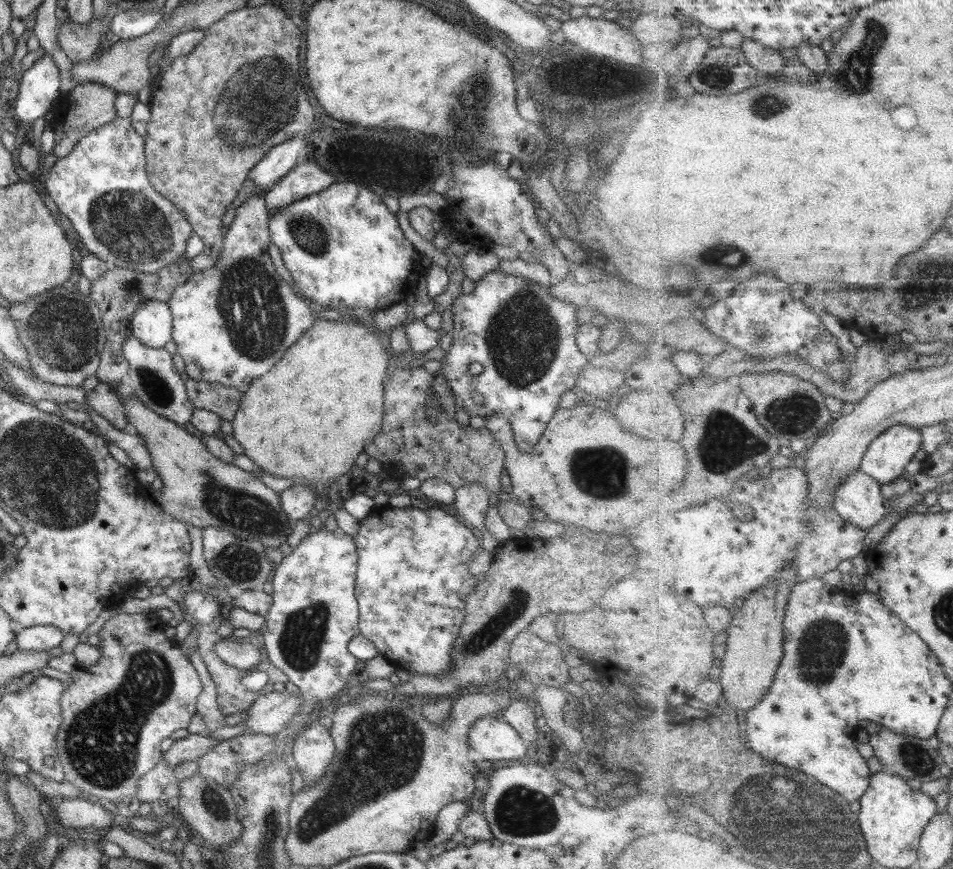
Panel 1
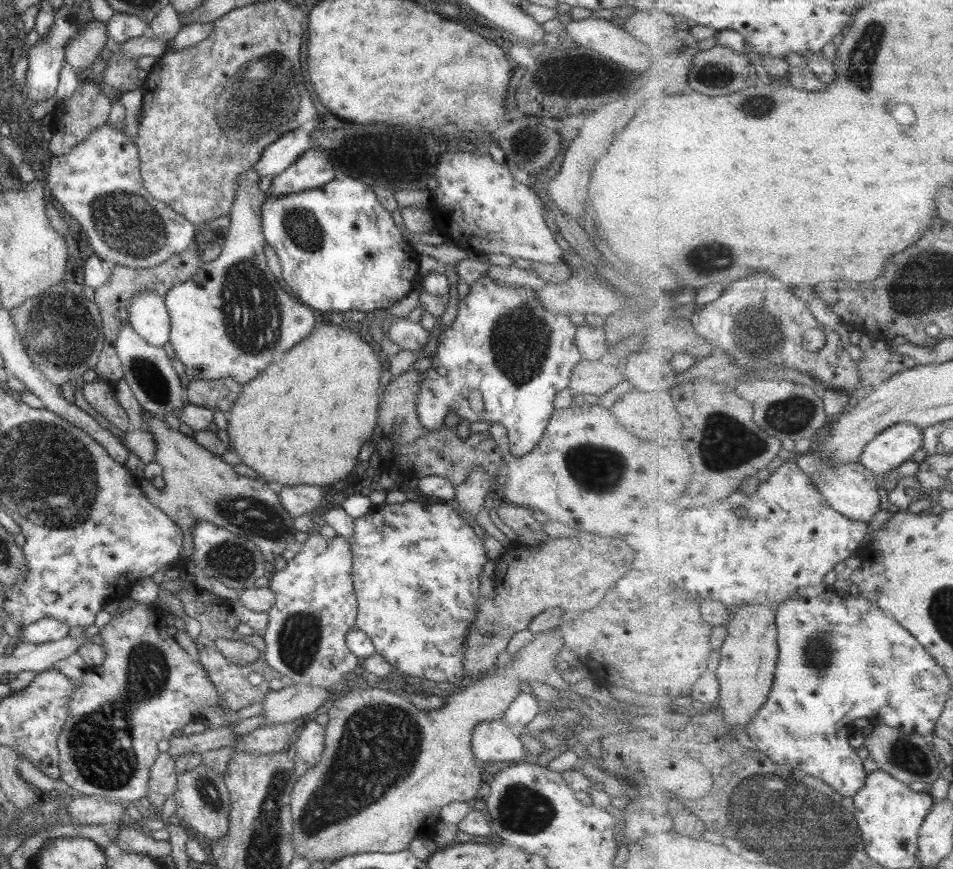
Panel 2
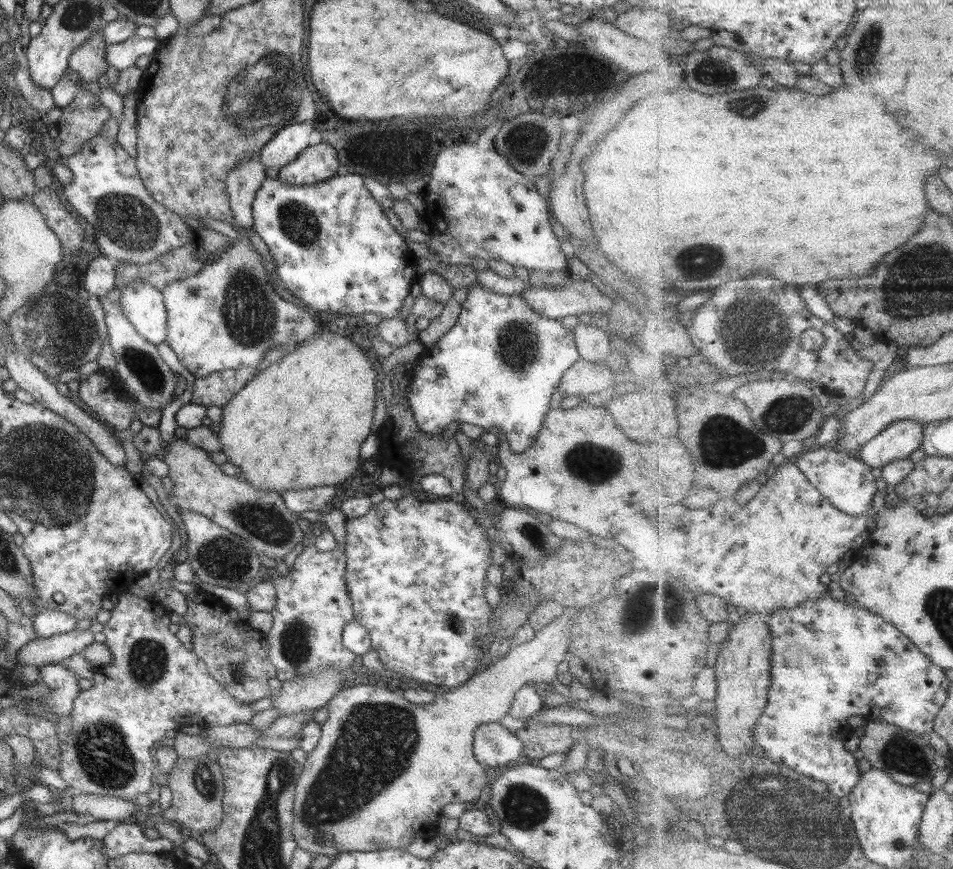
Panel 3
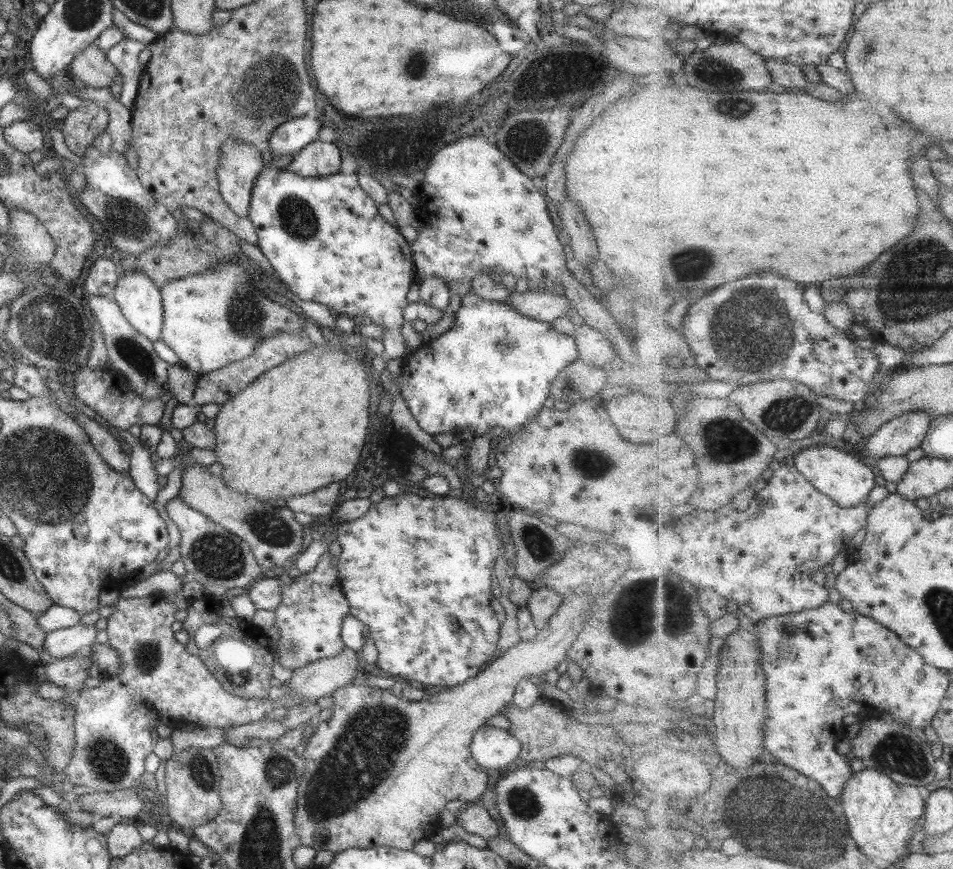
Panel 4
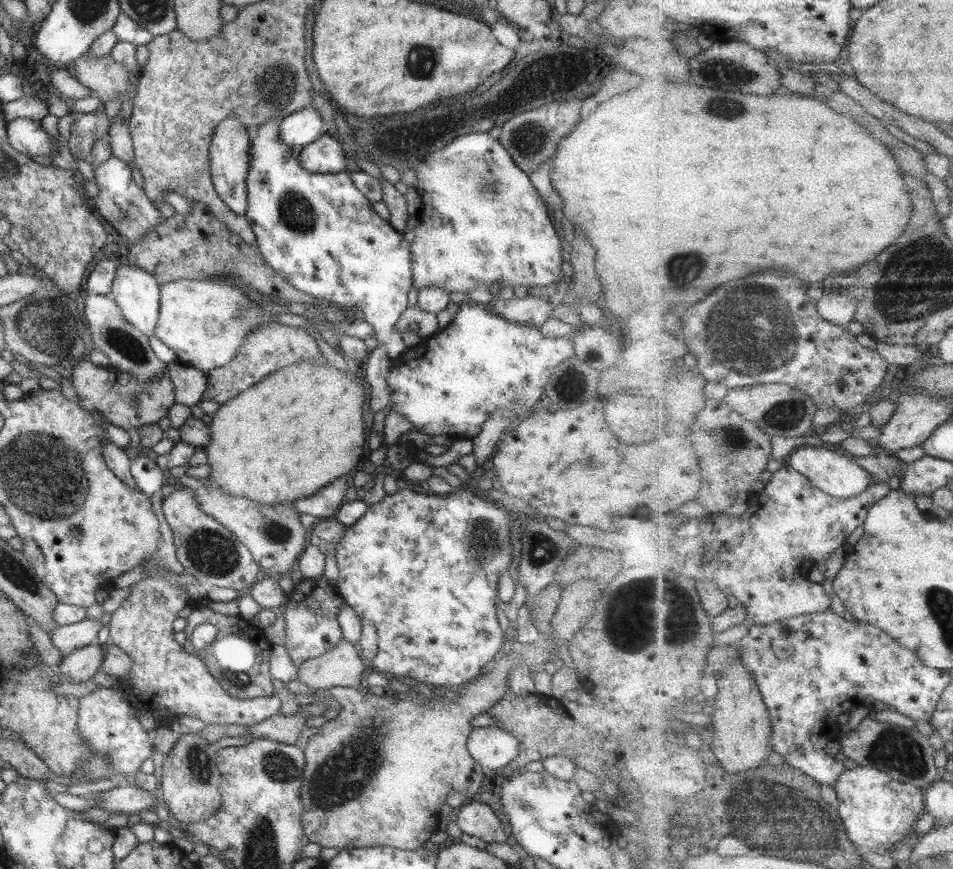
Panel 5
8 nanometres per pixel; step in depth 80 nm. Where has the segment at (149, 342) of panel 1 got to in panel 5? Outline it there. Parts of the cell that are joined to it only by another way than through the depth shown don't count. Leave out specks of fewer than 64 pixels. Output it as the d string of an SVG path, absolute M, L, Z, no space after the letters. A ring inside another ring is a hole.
M117 264L111 296L125 320L146 337L153 335L158 317L160 285L145 270Z

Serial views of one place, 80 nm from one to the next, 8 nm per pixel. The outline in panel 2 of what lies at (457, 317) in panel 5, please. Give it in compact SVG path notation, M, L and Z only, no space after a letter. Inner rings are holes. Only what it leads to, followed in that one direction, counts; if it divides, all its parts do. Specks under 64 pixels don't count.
M481 276L475 282L468 286L468 293L457 303L457 314L455 318L447 327L443 329L438 335L435 352L432 356L424 360L424 367L422 368L424 377L419 385L419 392L417 393L417 402L415 402L416 415L421 426L427 430L437 430L444 426L443 420L447 414L456 414L458 418L468 420L468 422L486 422L488 424L502 424L506 430L506 437L508 440L508 449L513 456L523 456L535 448L543 434L547 420L553 412L553 400L555 393L562 388L566 388L571 372L571 367L581 360L581 355L573 342L575 325L569 322L569 314L553 314L546 310L536 299L536 294L533 290L528 288L509 288L504 284L494 282L492 278Z

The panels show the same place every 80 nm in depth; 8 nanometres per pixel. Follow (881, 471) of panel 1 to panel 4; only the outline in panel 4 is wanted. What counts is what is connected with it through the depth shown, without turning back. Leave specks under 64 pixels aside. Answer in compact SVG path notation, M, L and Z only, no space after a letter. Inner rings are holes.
M909 411L888 420L875 434L867 438L862 457L878 462L888 456L904 456L922 446L926 440L933 417L925 411Z

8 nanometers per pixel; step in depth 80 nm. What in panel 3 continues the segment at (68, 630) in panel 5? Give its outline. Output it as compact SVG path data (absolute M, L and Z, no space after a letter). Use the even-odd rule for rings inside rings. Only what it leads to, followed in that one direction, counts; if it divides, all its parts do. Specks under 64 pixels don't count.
M71 630L49 638L37 638L21 647L15 656L14 667L31 666L40 670L47 664L65 663L75 654L82 654L91 645L93 634L89 630Z

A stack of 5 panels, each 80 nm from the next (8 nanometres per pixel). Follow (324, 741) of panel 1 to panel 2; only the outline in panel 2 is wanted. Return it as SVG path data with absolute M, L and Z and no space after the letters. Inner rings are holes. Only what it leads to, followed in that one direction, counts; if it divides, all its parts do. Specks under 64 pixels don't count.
M312 720L300 724L297 734L297 741L291 746L290 755L292 758L300 758L305 761L308 769L319 758L323 738L325 738L324 729Z

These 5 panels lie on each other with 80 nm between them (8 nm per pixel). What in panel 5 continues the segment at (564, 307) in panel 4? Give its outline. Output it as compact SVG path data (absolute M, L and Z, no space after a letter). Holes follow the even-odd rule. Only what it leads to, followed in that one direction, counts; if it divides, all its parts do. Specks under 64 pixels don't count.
M529 295L522 298L513 296L509 300L495 296L484 304L487 312L492 312L509 322L537 327L540 327L548 318L553 307L547 300L538 300Z

